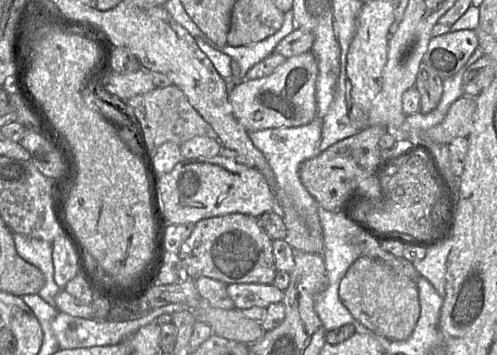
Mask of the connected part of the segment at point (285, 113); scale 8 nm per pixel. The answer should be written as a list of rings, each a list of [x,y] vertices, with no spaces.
[[[312,52],[287,58],[269,76],[243,80],[229,92],[233,114],[248,132],[306,125],[315,118],[317,111],[317,76],[318,63]]]

